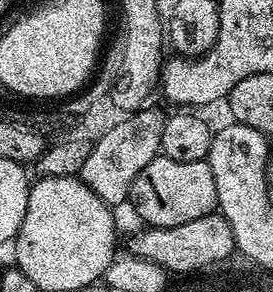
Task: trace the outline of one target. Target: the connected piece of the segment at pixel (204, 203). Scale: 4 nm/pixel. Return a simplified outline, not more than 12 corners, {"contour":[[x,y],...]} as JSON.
{"contour":[[158,155],[132,183],[149,228],[217,211],[207,160]]}

